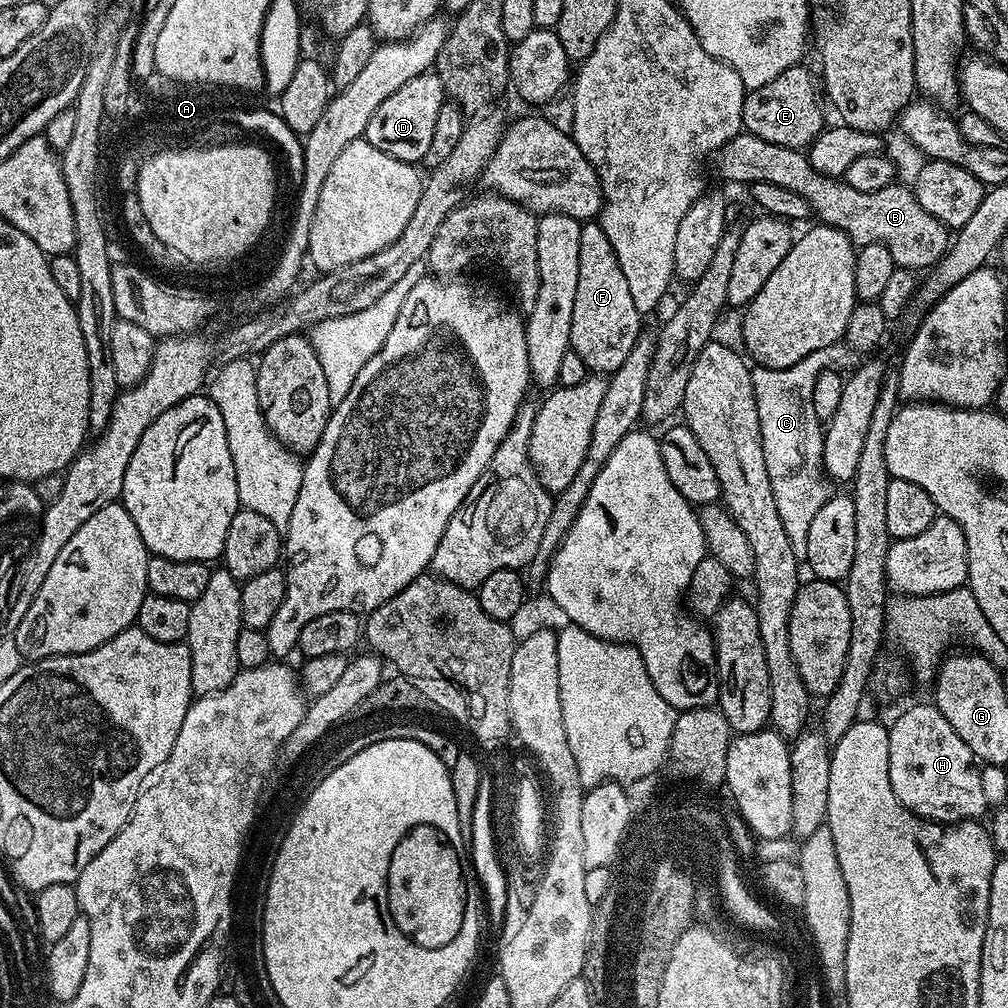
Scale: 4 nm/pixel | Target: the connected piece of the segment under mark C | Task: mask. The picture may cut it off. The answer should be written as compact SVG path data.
M831 344L814 354L806 354L802 362L794 362L789 368L752 368L752 385L758 406L758 422L762 434L762 454L766 454L766 471L770 474L770 487L774 489L774 503L778 506L778 518L786 526L788 537L799 541L810 530L814 514L834 495L833 481L829 480L824 470L822 446L824 428L818 414L814 414L814 382L820 372L829 370L852 370L857 367L858 356L847 344Z

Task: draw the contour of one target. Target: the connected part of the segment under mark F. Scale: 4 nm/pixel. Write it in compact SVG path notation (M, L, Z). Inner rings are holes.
M599 223L581 227L582 243L578 245L578 294L574 294L574 318L570 322L571 351L577 352L589 370L596 374L618 371L634 349L642 333L641 309L634 306L630 285L618 266L618 254Z

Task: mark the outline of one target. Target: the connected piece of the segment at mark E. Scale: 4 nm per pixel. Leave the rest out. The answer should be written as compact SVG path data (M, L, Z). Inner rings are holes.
M797 66L778 74L774 82L766 82L766 86L753 88L745 95L742 106L743 131L775 146L804 150L816 141L826 127L823 107L822 88L817 77L815 80L804 66Z

